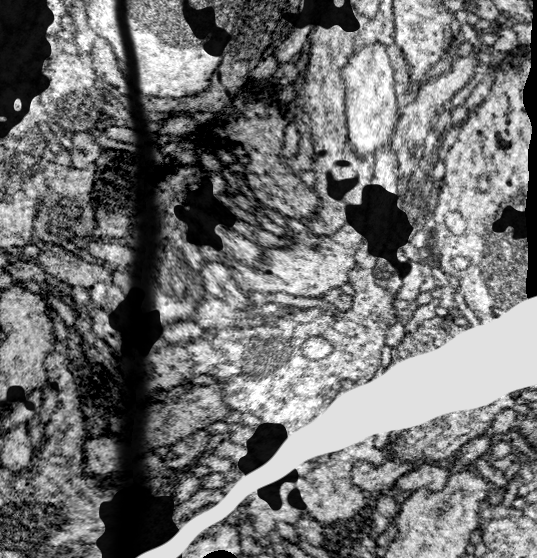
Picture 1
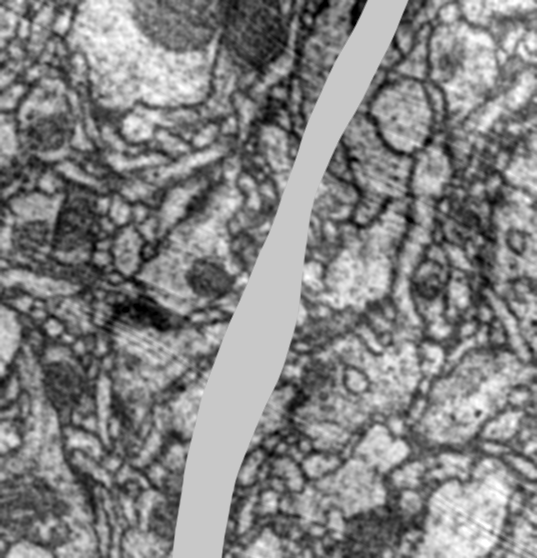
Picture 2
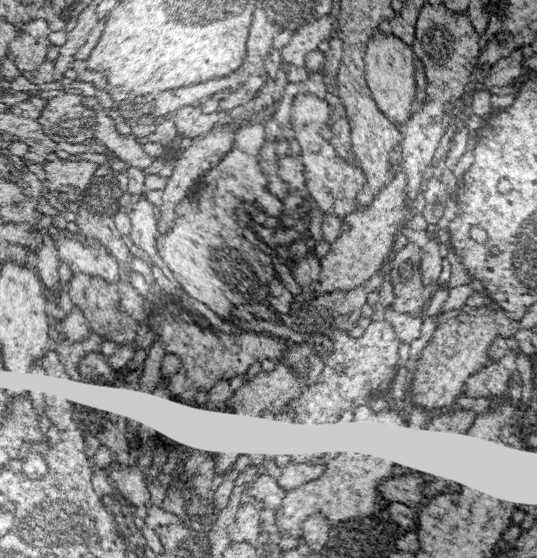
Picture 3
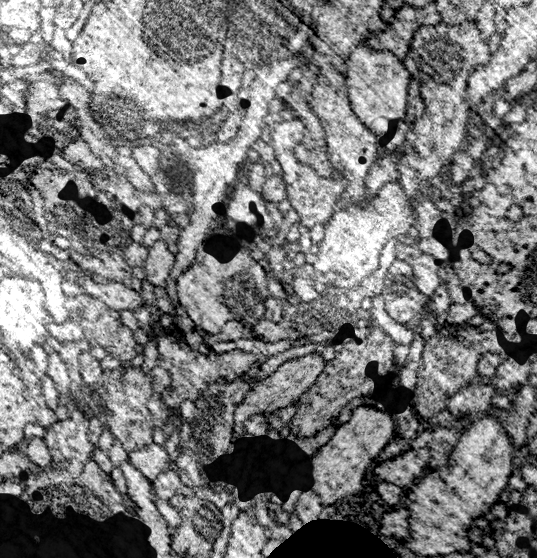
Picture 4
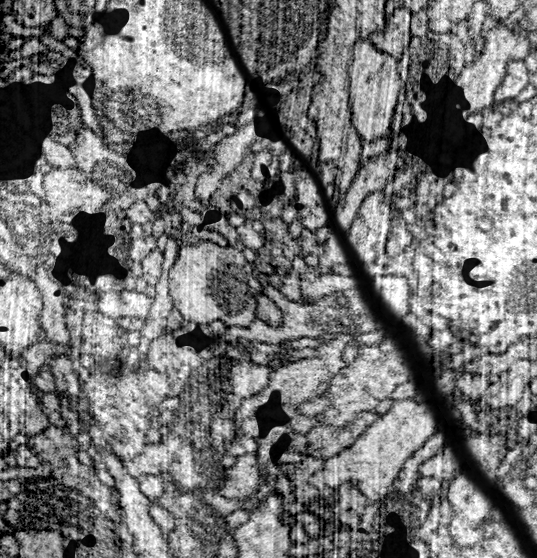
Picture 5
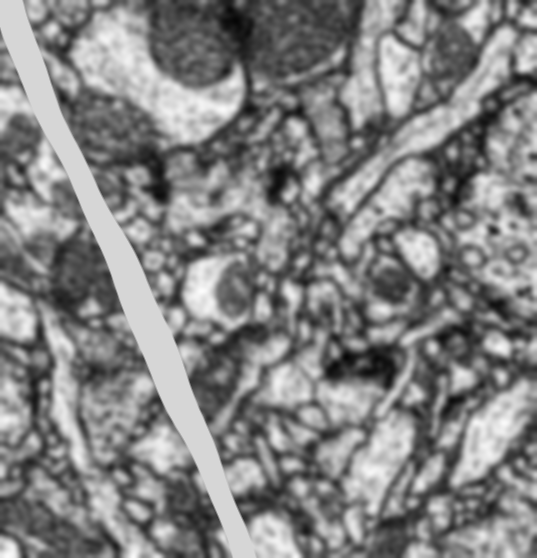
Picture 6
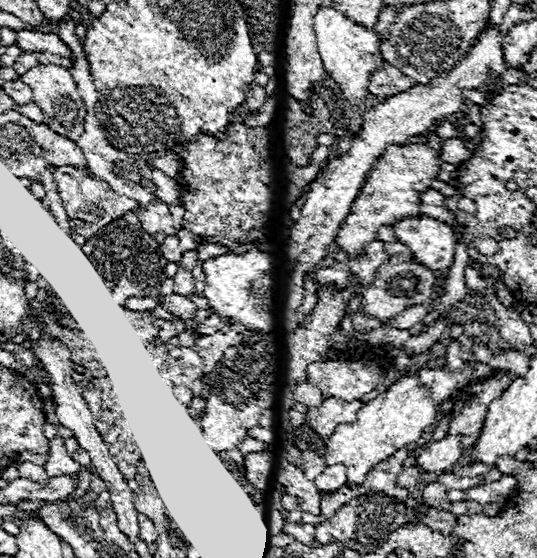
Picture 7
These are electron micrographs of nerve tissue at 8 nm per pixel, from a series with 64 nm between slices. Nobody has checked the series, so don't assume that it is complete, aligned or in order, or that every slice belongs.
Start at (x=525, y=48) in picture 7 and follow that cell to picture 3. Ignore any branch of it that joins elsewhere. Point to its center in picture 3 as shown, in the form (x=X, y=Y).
(x=505, y=73)

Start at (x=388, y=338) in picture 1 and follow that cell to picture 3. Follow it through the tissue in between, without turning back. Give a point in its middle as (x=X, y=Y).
(x=409, y=328)

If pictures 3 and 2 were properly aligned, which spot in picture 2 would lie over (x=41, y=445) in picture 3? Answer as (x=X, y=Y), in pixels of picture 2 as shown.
(x=14, y=418)

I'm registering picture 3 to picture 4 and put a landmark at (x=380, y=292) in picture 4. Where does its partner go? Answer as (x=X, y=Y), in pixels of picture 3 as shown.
(x=386, y=287)

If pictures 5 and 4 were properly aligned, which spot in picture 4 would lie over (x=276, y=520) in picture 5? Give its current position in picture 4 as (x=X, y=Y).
(x=254, y=518)

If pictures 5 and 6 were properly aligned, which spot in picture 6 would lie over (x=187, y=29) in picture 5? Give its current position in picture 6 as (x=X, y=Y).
(x=170, y=48)

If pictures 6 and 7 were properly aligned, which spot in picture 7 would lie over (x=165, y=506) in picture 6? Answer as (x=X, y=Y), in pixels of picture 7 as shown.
(x=165, y=528)

